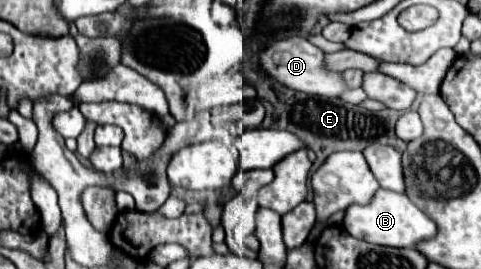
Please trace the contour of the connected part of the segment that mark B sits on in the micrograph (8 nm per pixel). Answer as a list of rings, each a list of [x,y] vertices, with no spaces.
[[[383,188],[375,194],[375,198],[369,204],[365,206],[353,204],[345,214],[343,226],[355,238],[369,240],[371,244],[379,244],[379,246],[391,246],[391,248],[415,248],[415,244],[433,238],[437,234],[437,224],[425,212],[421,212],[407,198],[407,194],[399,194]]]

